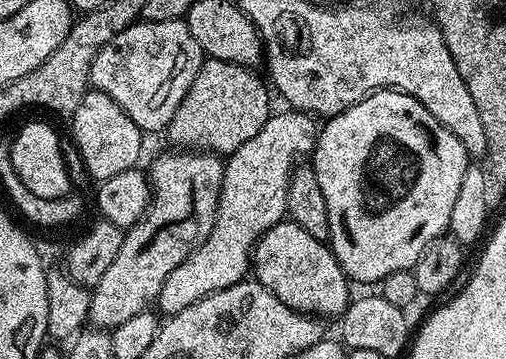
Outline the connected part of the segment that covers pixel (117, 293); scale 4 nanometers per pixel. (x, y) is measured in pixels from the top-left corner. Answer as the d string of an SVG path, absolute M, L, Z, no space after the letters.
M170 151L157 157L151 168L149 167L152 198L144 217L124 233L125 238L118 255L107 268L107 272L103 272L99 284L92 287L88 321L98 330L112 332L119 324L131 320L131 316L139 316L139 312L150 309L156 303L171 272L194 248L201 245L201 241L209 235L215 224L225 162L212 152Z

